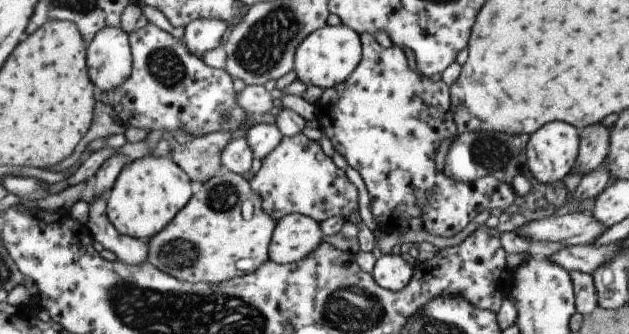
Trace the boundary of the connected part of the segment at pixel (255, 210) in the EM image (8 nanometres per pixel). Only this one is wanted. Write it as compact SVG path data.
M229 171L215 174L194 187L192 196L175 217L146 241L146 260L155 269L184 282L221 283L238 275L251 273L267 261L271 232L275 226L276 222L261 209L260 199L251 191L248 180Z

